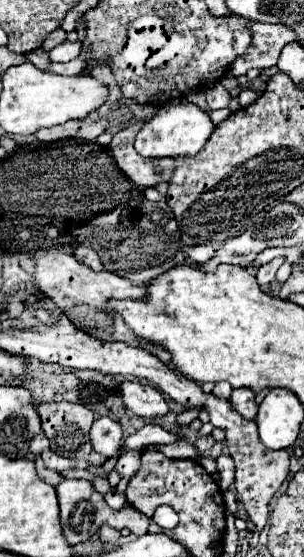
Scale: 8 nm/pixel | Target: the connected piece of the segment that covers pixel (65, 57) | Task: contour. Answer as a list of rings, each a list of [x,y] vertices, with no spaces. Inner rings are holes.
[[[64,41],[50,51],[50,59],[54,63],[68,63],[80,55],[80,49],[82,49],[80,41]]]

